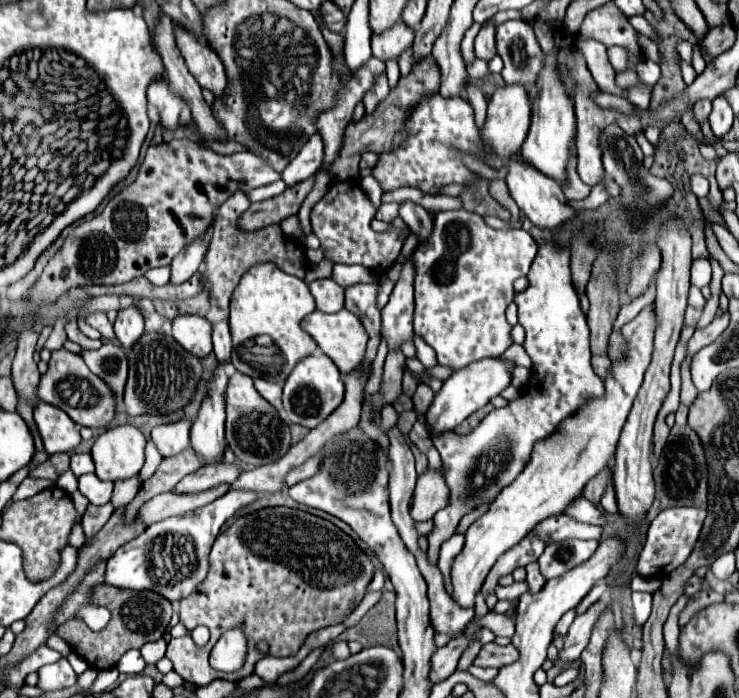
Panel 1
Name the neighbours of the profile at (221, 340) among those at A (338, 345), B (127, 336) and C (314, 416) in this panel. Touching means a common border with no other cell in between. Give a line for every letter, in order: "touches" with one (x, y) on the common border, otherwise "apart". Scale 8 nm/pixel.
A: apart
B: apart
C: apart

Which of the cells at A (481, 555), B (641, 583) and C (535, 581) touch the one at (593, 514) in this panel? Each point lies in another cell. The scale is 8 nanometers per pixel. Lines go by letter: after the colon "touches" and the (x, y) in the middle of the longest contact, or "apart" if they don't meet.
A: touches (571, 503)
B: apart
C: apart

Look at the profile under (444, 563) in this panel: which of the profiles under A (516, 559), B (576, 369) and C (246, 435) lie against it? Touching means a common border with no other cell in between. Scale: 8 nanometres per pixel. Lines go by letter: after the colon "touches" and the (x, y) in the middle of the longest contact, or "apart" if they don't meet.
A: apart
B: touches (440, 545)
C: apart

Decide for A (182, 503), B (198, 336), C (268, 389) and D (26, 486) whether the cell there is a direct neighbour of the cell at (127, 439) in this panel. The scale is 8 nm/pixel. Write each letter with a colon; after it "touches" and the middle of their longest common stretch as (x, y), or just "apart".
A: apart
B: apart
C: apart
D: apart

